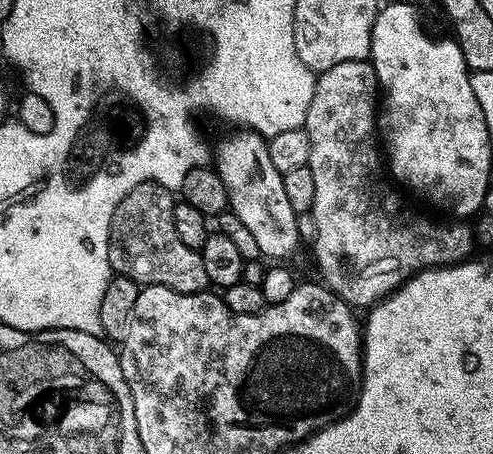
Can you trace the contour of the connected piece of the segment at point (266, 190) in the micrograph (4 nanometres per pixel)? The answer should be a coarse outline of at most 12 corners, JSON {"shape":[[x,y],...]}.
{"shape":[[243,129],[213,151],[229,213],[263,259],[298,246],[298,218],[266,139]]}

